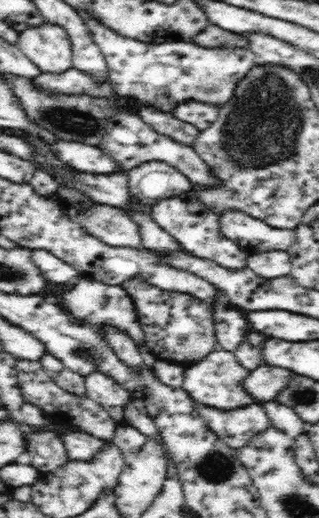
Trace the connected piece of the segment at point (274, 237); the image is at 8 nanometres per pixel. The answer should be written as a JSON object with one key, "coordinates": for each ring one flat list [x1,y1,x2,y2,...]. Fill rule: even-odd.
{"coordinates":[[224,211,219,216,221,233,248,254,263,251,287,251,295,243,296,232,276,229,244,211]]}

